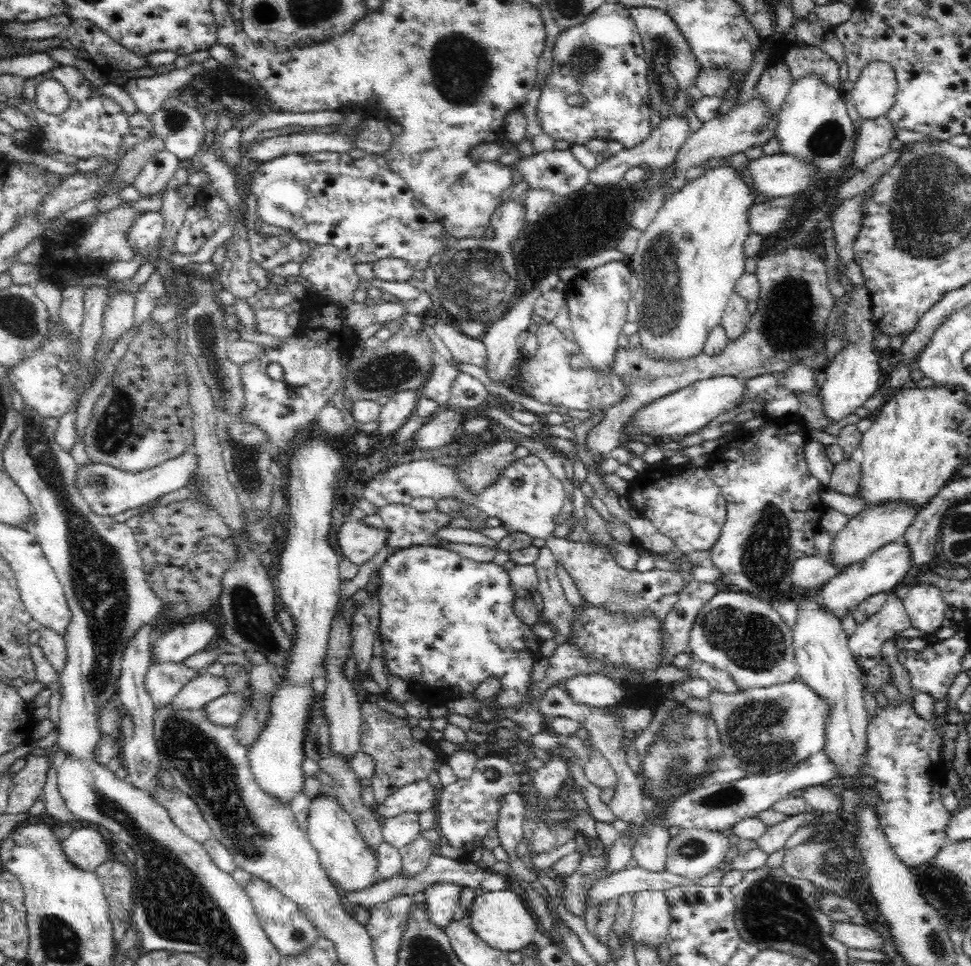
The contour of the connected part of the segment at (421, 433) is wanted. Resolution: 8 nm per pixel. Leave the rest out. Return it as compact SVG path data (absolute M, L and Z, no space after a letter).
M446 410L439 416L426 420L411 438L412 445L422 451L434 450L451 442L456 428L464 423L458 412Z

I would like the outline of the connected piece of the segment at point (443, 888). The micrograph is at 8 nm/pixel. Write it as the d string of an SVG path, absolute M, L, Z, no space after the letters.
M434 884L425 890L426 911L432 925L444 929L453 919L452 910L459 906L462 887L458 884Z

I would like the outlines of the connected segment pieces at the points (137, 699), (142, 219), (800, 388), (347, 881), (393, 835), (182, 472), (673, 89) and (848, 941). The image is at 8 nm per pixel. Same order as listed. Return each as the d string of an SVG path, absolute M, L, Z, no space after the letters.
M150 623L142 625L134 633L134 636L131 636L131 639L128 640L121 660L116 698L121 707L131 714L133 722L134 736L125 740L124 744L122 744L122 756L124 756L126 764L128 764L127 771L131 779L131 785L139 790L148 791L150 795L153 795L158 790L158 786L162 786L162 782L157 776L162 764L160 763L160 752L154 739L153 718L155 706L145 687L145 676L151 665L150 646L152 646L152 642L150 642L150 636L152 631Z
M146 211L141 213L132 228L128 230L126 239L128 239L128 245L135 254L140 254L142 257L146 255L149 258L147 262L156 262L159 258L158 252L155 252L155 246L162 236L162 230L164 230L164 217L159 212Z
M796 361L785 371L774 373L782 392L805 392L820 398L820 387L814 379L814 369L806 366L803 361Z
M318 794L311 800L312 805L307 819L307 835L311 845L319 854L319 861L328 873L328 879L341 893L364 891L381 881L378 874L377 852L372 851L344 811L338 801L332 797Z
M406 812L394 818L386 818L382 824L383 840L398 849L414 842L421 831L419 818L416 812Z
M189 446L180 456L142 472L124 472L109 464L94 464L92 461L76 470L76 487L96 515L114 516L188 485L190 476L197 469L198 459L194 450L194 446Z
M624 6L636 23L636 30L643 42L643 56L647 62L649 105L661 118L668 114L682 114L688 110L688 90L696 89L696 78L701 65L690 51L686 36L680 32L669 11L650 7Z
M832 922L832 937L848 948L856 950L878 950L886 948L886 938L882 932L870 926L858 926L850 922Z

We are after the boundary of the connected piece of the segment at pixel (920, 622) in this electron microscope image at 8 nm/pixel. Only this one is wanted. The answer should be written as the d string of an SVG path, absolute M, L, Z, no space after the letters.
M914 584L903 600L911 626L922 634L930 635L940 626L947 624L947 604L941 590L929 584Z

